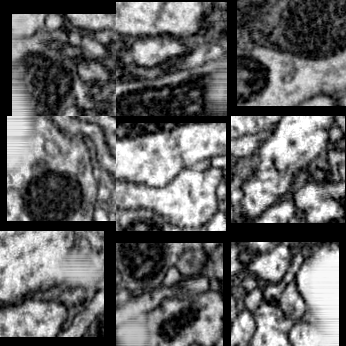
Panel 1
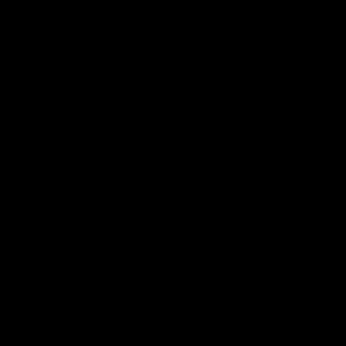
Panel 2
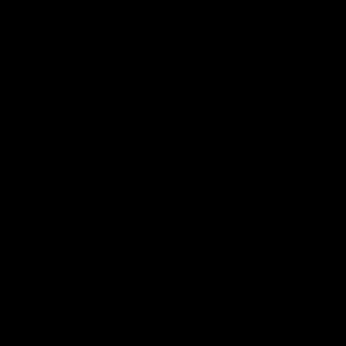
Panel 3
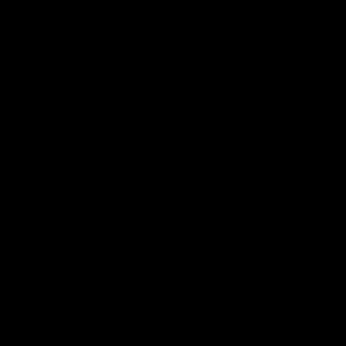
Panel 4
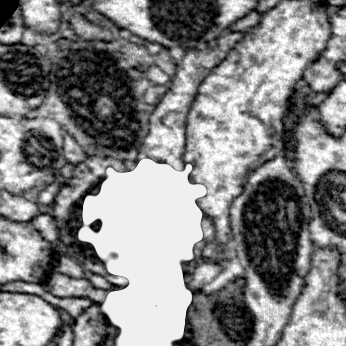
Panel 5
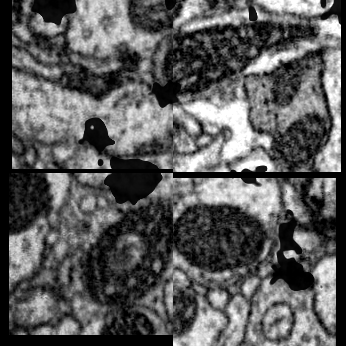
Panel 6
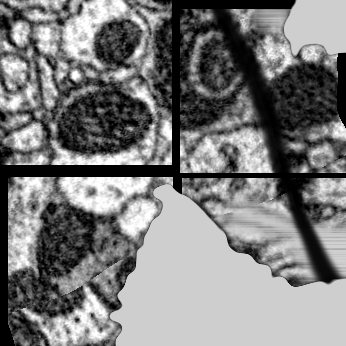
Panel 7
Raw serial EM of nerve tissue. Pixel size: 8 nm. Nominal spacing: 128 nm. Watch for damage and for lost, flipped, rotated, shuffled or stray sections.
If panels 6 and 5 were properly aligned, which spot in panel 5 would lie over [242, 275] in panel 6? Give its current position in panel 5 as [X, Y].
[58, 224]

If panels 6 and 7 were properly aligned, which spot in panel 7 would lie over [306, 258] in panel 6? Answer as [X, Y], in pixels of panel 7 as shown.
[6, 139]

